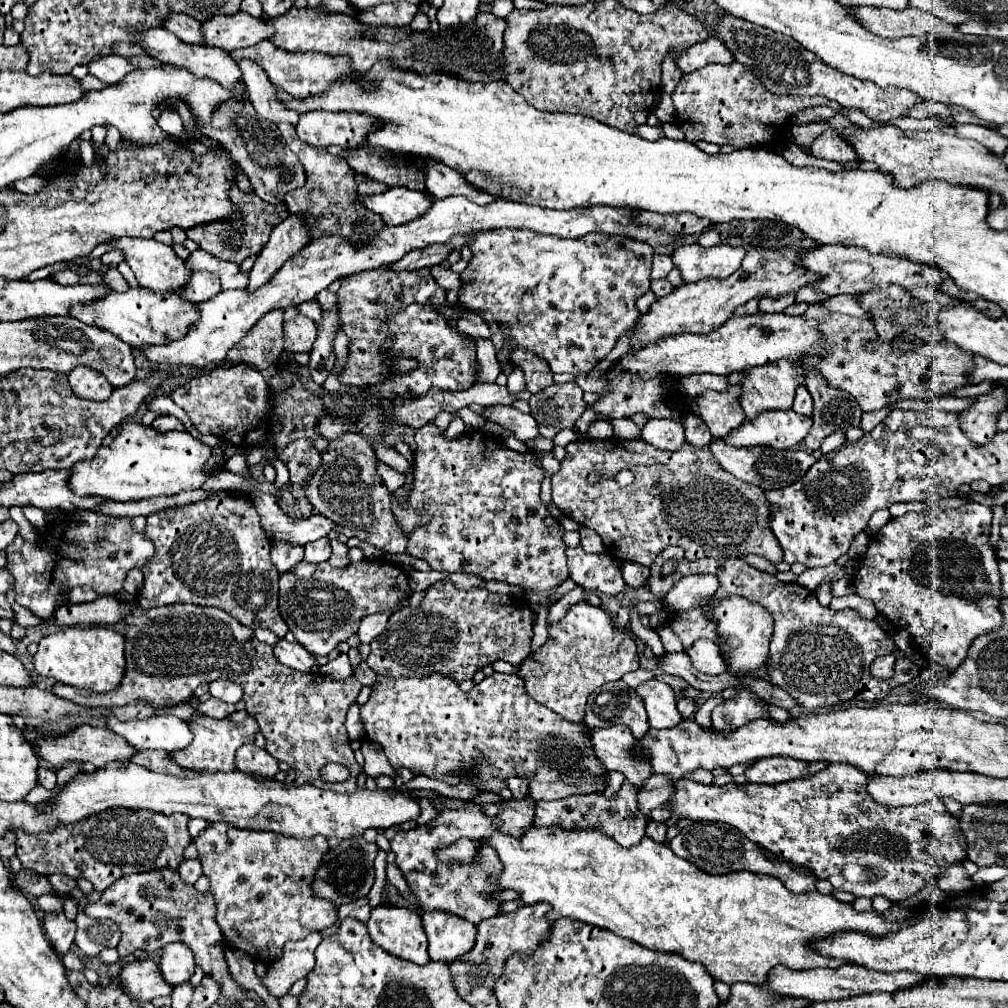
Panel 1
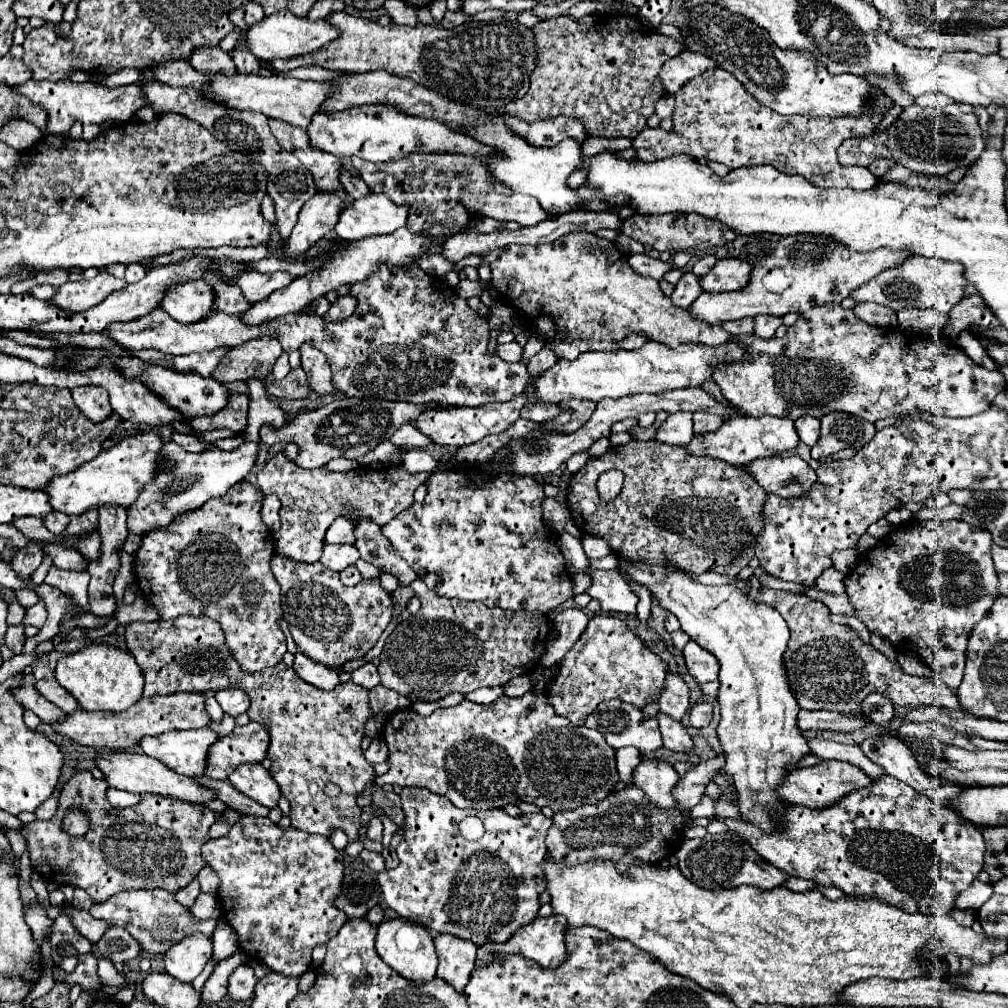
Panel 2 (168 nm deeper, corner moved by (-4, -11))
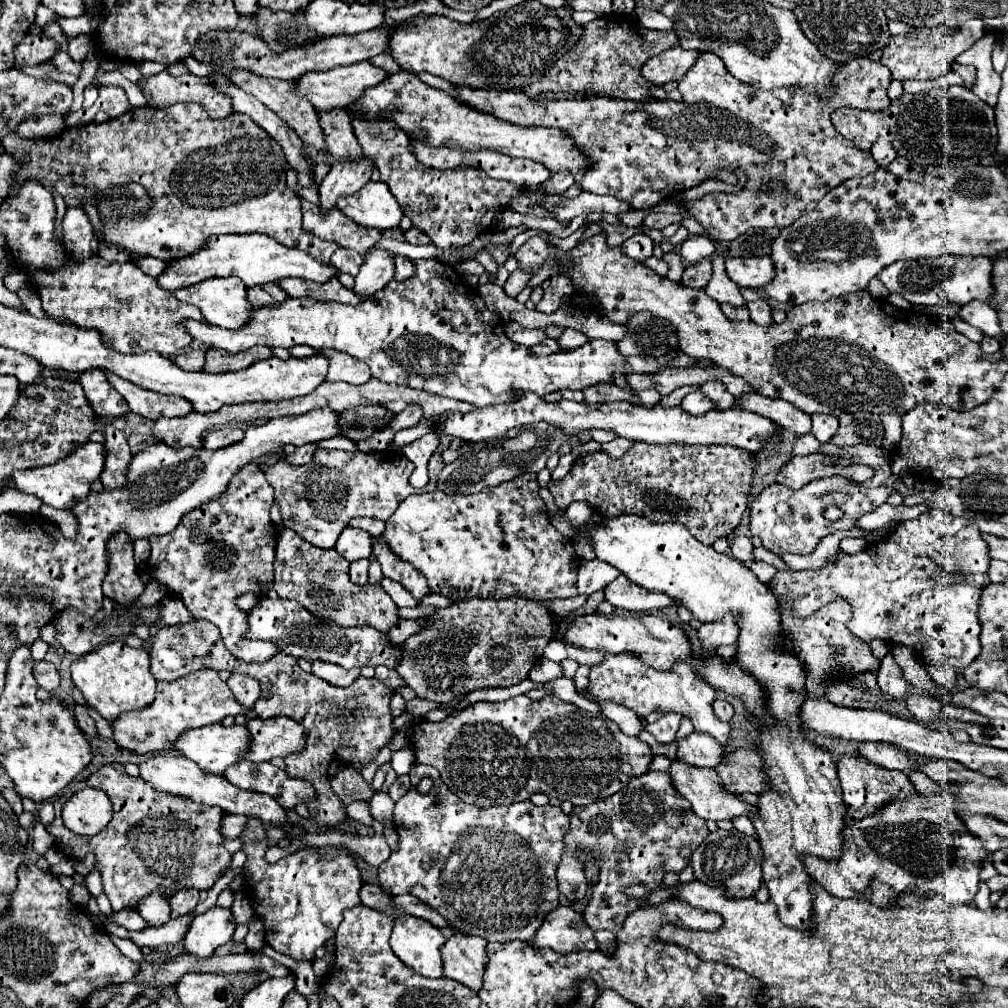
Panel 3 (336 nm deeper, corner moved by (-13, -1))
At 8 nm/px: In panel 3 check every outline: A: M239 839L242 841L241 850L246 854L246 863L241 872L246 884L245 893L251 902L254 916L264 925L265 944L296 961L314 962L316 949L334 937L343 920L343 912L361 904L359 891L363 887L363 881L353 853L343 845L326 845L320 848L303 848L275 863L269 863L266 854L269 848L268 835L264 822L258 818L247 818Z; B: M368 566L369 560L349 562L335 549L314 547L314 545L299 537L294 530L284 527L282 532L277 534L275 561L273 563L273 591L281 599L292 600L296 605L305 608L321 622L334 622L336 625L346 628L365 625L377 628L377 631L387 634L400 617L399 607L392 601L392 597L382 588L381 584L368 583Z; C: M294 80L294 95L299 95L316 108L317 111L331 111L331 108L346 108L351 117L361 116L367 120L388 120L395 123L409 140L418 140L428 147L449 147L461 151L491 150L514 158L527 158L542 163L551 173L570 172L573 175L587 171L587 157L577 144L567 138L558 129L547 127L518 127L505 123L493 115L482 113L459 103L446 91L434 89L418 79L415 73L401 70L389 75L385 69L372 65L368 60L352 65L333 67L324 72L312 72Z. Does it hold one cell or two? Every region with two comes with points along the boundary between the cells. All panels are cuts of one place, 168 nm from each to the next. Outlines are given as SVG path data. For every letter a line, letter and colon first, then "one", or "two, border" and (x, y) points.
A: one
B: two, border (349, 562), (349, 578), (357, 585), (365, 585), (367, 582)
C: two, border (389, 75), (376, 85), (370, 86), (346, 108)

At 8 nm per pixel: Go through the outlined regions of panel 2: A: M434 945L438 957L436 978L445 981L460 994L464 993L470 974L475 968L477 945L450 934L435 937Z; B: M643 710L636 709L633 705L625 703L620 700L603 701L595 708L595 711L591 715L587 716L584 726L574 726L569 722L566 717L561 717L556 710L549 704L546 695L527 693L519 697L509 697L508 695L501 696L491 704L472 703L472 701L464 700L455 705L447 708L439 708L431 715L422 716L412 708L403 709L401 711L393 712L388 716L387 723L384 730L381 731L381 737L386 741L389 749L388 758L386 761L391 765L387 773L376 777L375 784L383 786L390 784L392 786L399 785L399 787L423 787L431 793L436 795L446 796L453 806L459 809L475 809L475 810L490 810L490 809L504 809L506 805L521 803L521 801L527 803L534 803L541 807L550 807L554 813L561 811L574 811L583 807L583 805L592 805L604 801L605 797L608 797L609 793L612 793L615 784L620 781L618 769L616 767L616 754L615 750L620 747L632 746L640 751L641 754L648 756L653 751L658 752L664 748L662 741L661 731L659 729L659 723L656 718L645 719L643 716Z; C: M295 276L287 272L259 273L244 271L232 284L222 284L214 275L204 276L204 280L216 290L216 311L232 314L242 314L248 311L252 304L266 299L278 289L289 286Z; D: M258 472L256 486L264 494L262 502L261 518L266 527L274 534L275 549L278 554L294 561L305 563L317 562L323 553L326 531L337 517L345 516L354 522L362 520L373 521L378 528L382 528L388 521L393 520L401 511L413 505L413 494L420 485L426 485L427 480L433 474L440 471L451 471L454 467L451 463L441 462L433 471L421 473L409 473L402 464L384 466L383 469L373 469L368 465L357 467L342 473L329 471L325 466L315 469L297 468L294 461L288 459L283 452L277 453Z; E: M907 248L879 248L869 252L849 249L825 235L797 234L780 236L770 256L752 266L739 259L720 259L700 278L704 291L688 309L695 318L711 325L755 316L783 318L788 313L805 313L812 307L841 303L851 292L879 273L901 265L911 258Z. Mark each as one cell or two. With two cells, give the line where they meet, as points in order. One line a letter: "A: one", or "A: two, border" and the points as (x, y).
A: one
B: two, border (584, 726), (598, 730), (614, 750)
C: two, border (232, 284), (235, 284), (252, 303)
D: two, border (264, 495), (270, 492), (280, 502), (277, 512), (280, 527), (275, 534)
E: two, border (753, 266), (748, 283), (742, 288), (720, 293), (704, 292)

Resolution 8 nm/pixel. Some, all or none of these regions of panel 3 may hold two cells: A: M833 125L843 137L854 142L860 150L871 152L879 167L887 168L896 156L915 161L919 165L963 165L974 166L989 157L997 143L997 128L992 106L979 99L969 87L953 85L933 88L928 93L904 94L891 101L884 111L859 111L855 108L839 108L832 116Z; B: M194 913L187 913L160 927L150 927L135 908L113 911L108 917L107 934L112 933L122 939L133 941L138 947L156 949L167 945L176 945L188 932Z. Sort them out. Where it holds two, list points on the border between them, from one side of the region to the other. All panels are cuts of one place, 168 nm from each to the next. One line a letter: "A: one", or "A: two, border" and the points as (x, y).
A: two, border (871, 151), (871, 146), (880, 137), (885, 137), (891, 143), (897, 155)
B: two, border (108, 923), (121, 925), (132, 930), (142, 930), (149, 926)

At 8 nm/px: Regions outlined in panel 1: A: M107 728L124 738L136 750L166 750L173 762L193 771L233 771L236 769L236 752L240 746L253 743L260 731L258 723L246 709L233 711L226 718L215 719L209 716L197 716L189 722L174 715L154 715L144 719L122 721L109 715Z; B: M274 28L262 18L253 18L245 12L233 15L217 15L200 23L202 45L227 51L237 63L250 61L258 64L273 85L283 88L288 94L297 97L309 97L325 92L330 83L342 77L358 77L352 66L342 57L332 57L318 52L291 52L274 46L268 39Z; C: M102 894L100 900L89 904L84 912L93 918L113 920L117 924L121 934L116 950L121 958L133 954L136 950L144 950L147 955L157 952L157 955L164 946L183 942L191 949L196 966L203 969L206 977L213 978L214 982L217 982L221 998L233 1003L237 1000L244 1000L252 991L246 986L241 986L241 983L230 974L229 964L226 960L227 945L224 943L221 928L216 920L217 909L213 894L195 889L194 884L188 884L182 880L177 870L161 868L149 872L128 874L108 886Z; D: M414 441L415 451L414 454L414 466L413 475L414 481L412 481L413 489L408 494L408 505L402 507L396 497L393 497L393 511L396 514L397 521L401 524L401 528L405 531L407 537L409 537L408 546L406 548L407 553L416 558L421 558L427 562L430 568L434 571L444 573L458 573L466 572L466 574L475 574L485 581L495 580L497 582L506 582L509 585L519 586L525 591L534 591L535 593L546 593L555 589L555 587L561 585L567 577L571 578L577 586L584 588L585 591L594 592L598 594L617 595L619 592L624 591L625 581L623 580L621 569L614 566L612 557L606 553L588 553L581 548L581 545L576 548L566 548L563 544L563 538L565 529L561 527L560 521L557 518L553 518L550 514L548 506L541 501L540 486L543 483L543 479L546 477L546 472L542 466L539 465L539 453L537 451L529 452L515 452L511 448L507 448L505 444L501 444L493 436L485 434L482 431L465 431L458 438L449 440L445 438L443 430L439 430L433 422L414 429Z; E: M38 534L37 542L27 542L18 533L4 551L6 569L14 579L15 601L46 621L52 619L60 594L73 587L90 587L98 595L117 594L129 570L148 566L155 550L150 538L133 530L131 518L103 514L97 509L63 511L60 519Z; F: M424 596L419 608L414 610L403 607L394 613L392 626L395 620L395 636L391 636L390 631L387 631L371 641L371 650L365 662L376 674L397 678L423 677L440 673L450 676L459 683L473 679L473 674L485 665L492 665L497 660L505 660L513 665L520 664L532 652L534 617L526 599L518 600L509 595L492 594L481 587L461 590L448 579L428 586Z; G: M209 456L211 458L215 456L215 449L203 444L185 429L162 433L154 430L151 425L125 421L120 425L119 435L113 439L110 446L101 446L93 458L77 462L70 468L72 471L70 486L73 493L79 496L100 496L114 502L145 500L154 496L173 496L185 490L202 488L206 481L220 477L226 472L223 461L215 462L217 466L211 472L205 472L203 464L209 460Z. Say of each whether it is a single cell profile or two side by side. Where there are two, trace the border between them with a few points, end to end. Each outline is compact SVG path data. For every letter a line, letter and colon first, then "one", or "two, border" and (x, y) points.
A: two, border (187, 722), (192, 740), (181, 749), (168, 753)
B: two, border (267, 39), (261, 39), (253, 45), (238, 47), (228, 52)
C: one
D: two, border (566, 548), (565, 562), (568, 576)
E: one
F: one
G: one

